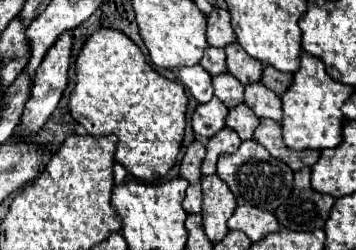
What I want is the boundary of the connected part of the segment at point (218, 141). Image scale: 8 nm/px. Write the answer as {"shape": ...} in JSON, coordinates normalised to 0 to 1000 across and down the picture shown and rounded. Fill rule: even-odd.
{"shape":[[[618,520],[607,544],[596,544],[579,576],[579,632],[573,632],[573,664],[567,664],[567,696],[590,704],[607,696],[607,648],[624,616],[657,616],[663,592],[680,576],[680,560],[669,552],[669,536],[657,520]]]}

